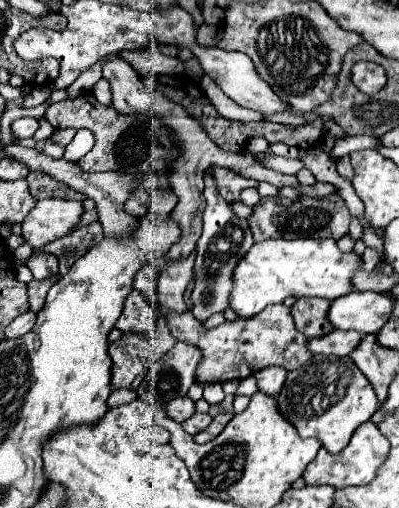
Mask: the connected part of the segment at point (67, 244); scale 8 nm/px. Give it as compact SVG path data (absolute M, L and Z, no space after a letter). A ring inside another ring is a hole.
M94 221L88 227L76 229L72 233L64 235L62 239L48 243L44 247L44 251L56 255L60 261L60 273L66 273L74 261L78 261L82 255L86 255L86 251L100 241L102 241L102 225L100 225L100 221Z

